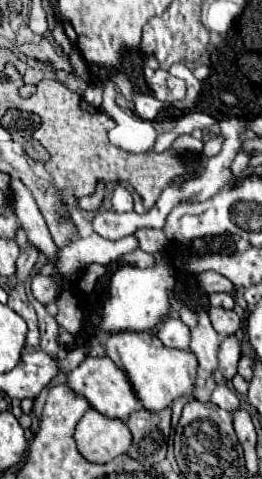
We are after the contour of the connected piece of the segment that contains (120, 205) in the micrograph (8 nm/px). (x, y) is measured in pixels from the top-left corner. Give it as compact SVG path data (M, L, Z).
M113 186L111 204L113 204L113 210L117 210L117 212L131 212L133 210L133 198L123 186Z

